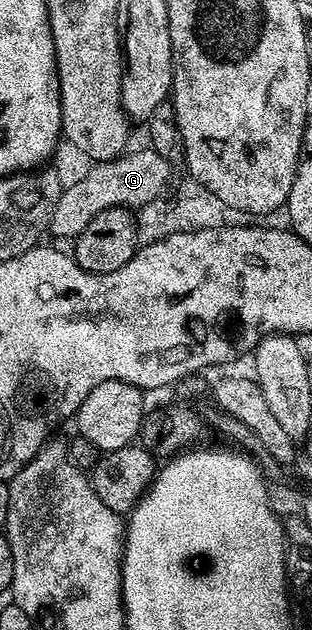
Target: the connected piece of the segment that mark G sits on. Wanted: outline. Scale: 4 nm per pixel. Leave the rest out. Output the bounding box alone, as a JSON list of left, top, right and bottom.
[50,148,171,240]

